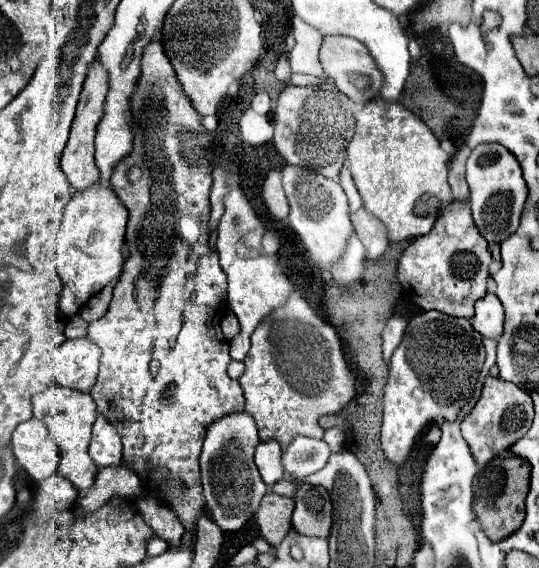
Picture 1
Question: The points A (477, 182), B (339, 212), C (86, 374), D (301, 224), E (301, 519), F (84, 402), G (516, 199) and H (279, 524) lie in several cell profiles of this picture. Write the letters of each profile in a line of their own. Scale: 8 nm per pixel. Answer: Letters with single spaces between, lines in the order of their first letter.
A G
B D
C
E
F
H

